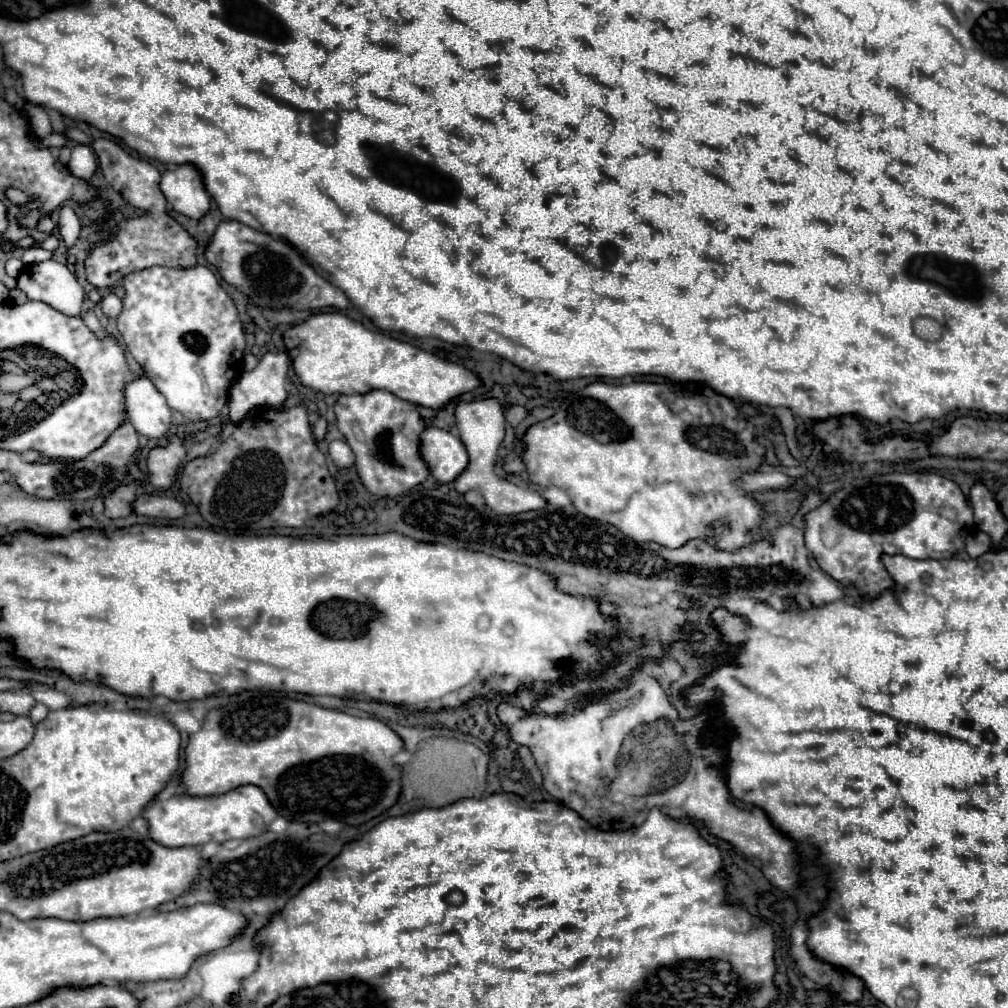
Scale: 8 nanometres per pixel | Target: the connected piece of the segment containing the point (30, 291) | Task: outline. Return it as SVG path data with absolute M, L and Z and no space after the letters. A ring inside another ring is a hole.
M57 260L25 266L17 278L17 288L23 290L29 300L45 302L65 316L81 314L85 292L75 274Z

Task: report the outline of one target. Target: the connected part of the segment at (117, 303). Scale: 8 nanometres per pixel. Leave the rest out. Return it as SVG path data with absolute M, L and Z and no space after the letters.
M107 294L107 296L103 296L101 306L103 306L103 314L105 314L105 316L109 316L109 318L117 318L117 316L121 314L123 302L121 302L115 294Z

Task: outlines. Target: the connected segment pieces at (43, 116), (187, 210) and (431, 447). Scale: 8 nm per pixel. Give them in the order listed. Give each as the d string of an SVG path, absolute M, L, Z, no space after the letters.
M27 106L23 112L25 112L27 120L29 120L34 136L43 138L52 133L49 117L41 108L37 108L37 106Z
M183 164L161 176L161 190L175 212L201 220L209 212L209 194L203 188L201 174L195 166Z
M425 428L421 434L421 458L437 482L451 482L467 468L467 450L457 436L441 428Z

